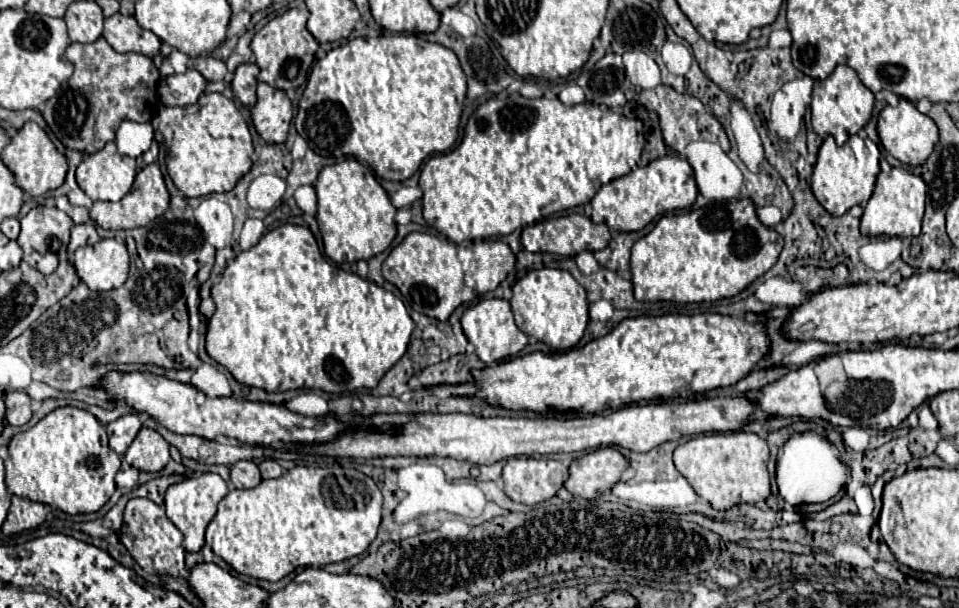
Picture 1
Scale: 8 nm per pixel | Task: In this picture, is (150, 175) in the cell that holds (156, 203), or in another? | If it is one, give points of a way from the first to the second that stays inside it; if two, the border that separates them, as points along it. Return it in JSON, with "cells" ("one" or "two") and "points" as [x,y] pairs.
{"cells":"one","points":[[150,189]]}

